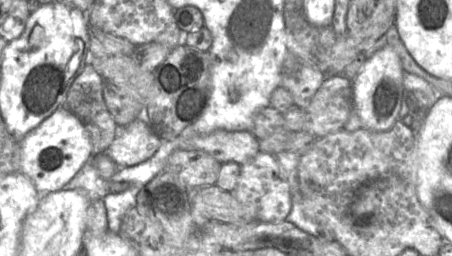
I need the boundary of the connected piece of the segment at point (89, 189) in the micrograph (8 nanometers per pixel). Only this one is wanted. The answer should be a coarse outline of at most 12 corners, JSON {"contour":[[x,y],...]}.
{"contour":[[92,155],[63,187],[80,190],[91,201],[110,193],[110,180],[97,169],[100,155]]}

